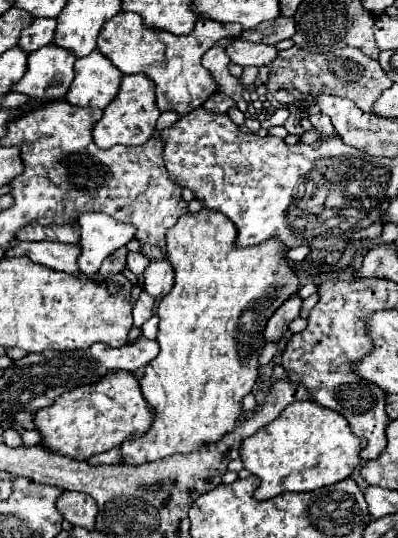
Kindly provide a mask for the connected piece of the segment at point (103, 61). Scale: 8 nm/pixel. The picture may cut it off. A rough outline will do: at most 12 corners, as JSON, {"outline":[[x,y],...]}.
{"outline":[[99,51],[75,61],[65,101],[105,109],[123,73]]}

